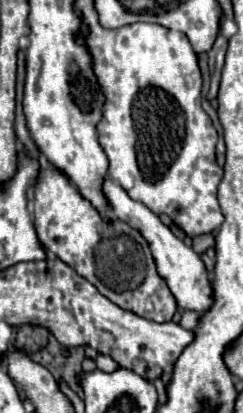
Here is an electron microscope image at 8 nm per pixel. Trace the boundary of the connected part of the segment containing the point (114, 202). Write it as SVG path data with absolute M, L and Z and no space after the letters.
M110 176L104 178L102 192L108 200L112 216L128 222L132 228L140 230L140 234L148 240L150 250L152 250L154 260L156 260L156 266L158 266L158 272L166 280L170 292L174 294L176 302L178 302L178 308L180 310L206 312L212 304L212 288L210 288L210 280L208 280L208 274L206 274L206 268L204 268L204 262L200 260L200 256L190 246L186 246L178 236L174 236L172 230L166 224L162 224L160 218L148 206L144 206L142 202L132 200L128 196L128 192L120 184L116 184Z

